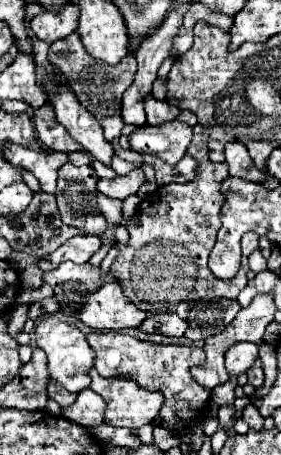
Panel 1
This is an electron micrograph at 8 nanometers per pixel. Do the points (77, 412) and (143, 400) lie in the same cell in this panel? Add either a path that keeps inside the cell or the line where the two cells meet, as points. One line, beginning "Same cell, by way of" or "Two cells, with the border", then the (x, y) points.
Two cells, with the border (89, 388), (95, 391), (97, 395), (100, 395), (105, 400), (106, 409), (103, 417), (104, 422)

